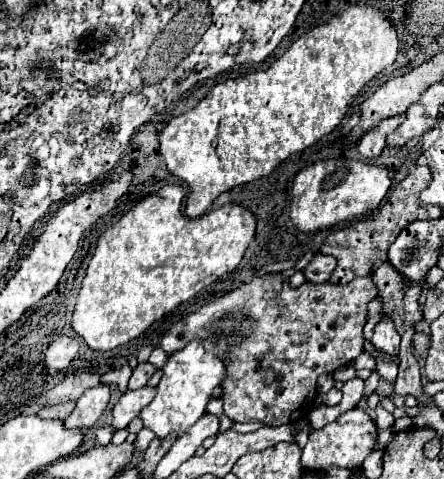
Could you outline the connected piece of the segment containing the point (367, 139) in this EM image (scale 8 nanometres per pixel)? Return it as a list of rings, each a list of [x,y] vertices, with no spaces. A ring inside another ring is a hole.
[[[396,115],[392,119],[380,121],[374,129],[366,131],[358,143],[360,155],[366,159],[376,159],[382,153],[382,149],[386,147],[386,135],[392,133],[402,121],[404,121],[404,115]]]

